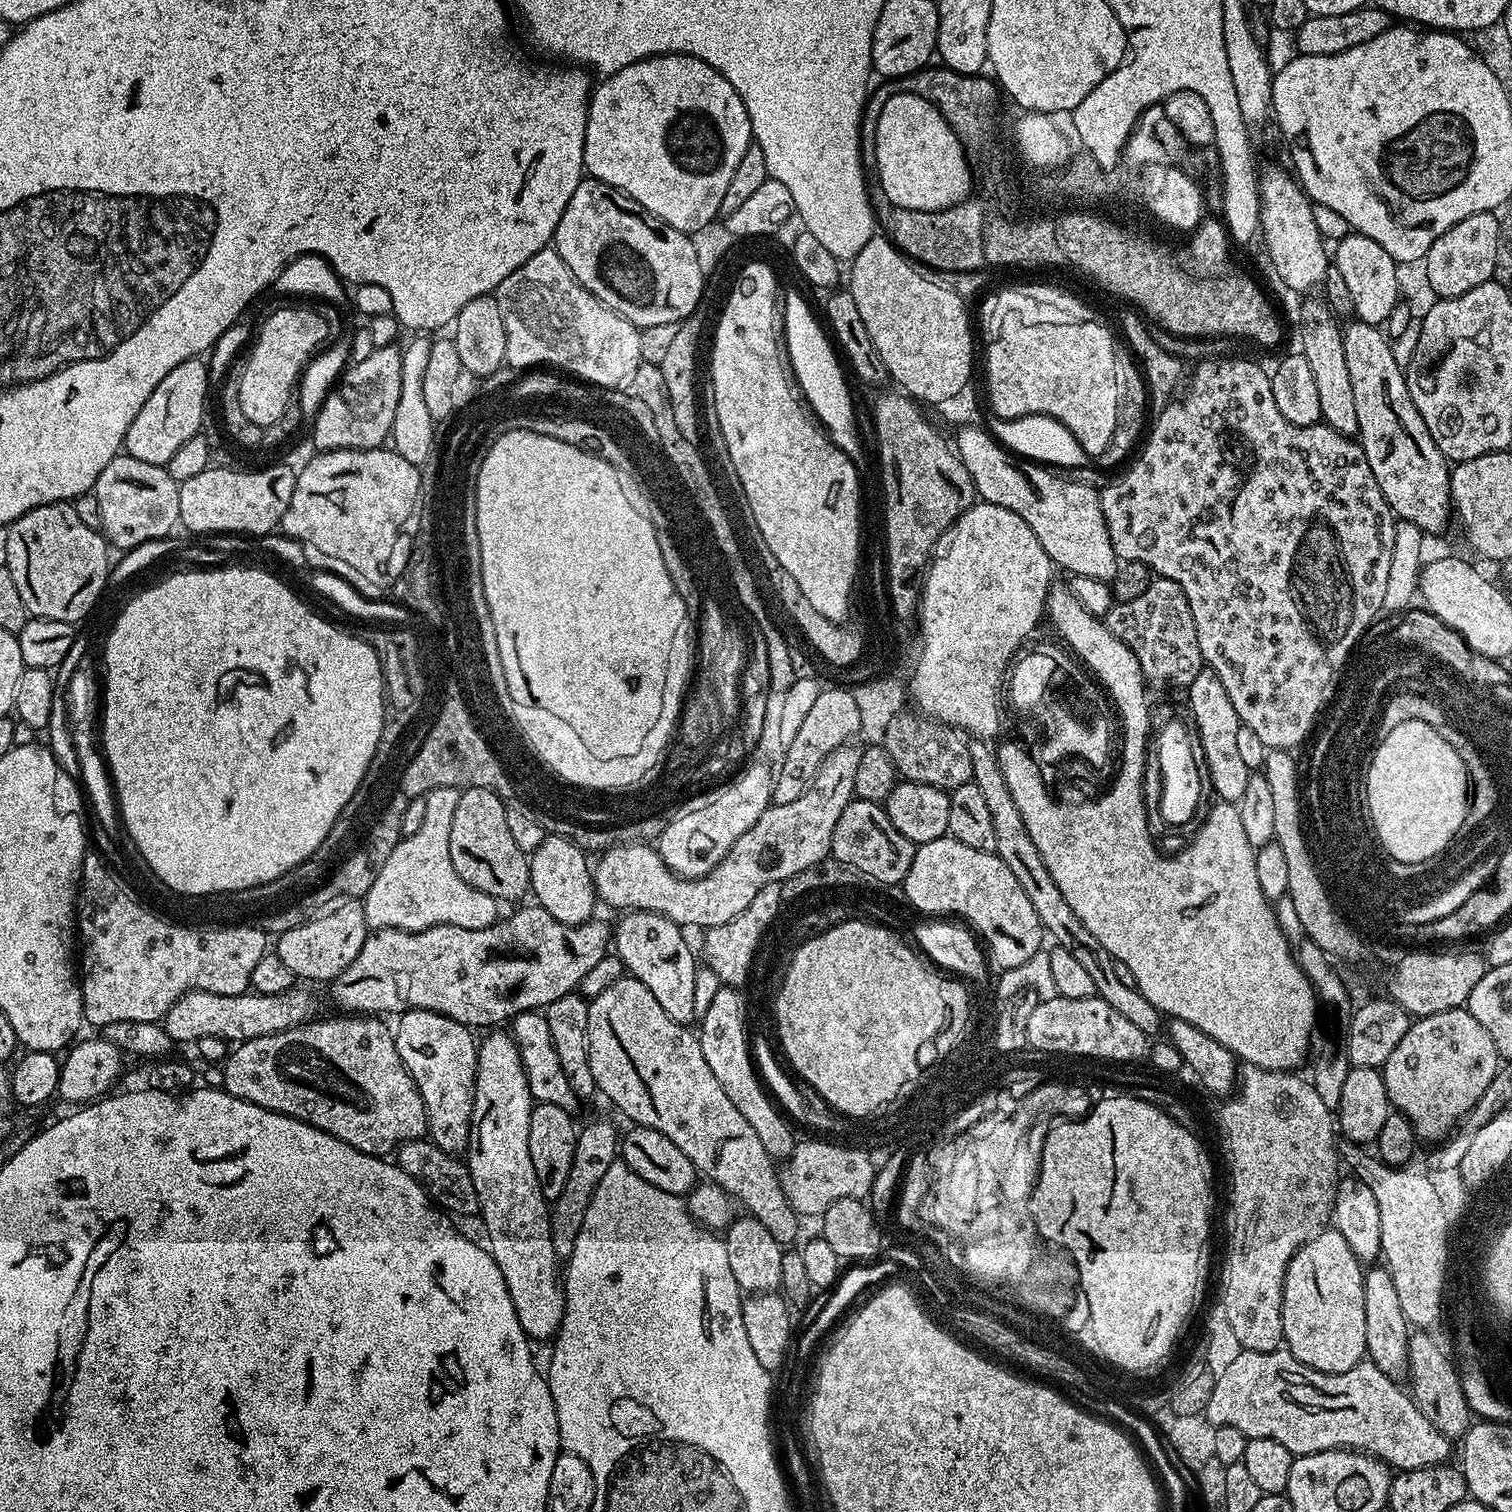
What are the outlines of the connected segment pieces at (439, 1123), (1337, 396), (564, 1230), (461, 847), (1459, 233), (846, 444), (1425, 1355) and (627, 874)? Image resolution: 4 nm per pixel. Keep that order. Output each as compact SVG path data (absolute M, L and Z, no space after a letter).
M430 1010L403 1013L394 1024L398 1054L412 1073L426 1106L427 1135L442 1150L460 1154L467 1149L476 1089L476 1049L473 1029Z
M1323 299L1308 300L1300 308L1299 351L1310 362L1314 382L1318 389L1318 403L1322 406L1320 419L1344 436L1358 433L1358 413L1354 411L1354 389L1350 386L1350 374L1346 371L1344 333L1333 309Z
M592 1120L576 1133L574 1146L574 1162L570 1166L570 1175L566 1178L566 1186L562 1186L562 1194L550 1204L550 1238L554 1238L554 1250L557 1257L567 1258L572 1255L574 1242L578 1242L578 1230L582 1230L582 1222L586 1218L586 1210L590 1206L590 1198L594 1198L594 1190L598 1190L598 1182L610 1166L618 1160L618 1132L608 1120Z
M486 788L463 789L450 825L450 859L459 877L498 902L516 900L530 892L529 857L514 842L506 823L506 804Z
M1496 212L1470 214L1470 218L1462 218L1462 222L1450 226L1450 230L1430 246L1422 261L1436 297L1461 296L1466 290L1474 290L1474 286L1489 283L1496 274L1499 245L1500 216Z
M788 292L785 296L783 293L782 340L786 345L786 360L790 365L791 375L807 407L814 413L815 419L822 425L823 431L827 433L832 443L837 444L848 456L856 458L859 457L862 439L858 431L858 412L852 409L852 396L848 393L847 382L844 381L845 369L842 367L841 357L825 325L821 324L816 321L811 306L798 293Z
M1416 1330L1408 1337L1408 1375L1407 1383L1412 1383L1412 1401L1422 1410L1422 1414L1447 1440L1456 1442L1468 1431L1474 1420L1466 1394L1463 1393L1460 1374L1453 1357L1448 1357L1440 1349L1438 1341L1428 1330Z
M849 742L838 746L838 750L834 750L824 759L822 766L816 772L816 777L812 779L808 789L798 798L794 798L794 802L786 802L785 804L772 804L762 814L762 818L758 818L758 822L754 822L754 826L750 830L746 830L746 834L742 834L742 838L738 838L738 842L734 842L734 846L728 851L728 855L724 857L724 861L712 871L709 876L703 876L697 880L687 880L685 876L676 876L666 866L666 862L660 857L659 851L651 843L637 844L619 844L609 849L599 857L600 860L594 864L594 879L596 882L596 894L601 901L604 900L612 908L620 908L619 910L635 910L638 912L657 912L666 918L670 918L675 924L687 926L689 929L700 928L699 930L707 930L709 928L717 928L726 922L730 922L734 918L738 918L738 914L742 914L742 910L746 910L746 906L750 906L751 900L758 895L758 890L762 890L762 886L770 886L771 884L781 885L784 880L790 878L799 871L806 870L807 867L814 866L815 863L822 862L830 856L832 850L832 839L834 838L834 826L838 826L838 818L842 818L842 810L846 810L846 806L855 797L855 775L858 771L858 764L861 756L861 749L855 748L855 743Z

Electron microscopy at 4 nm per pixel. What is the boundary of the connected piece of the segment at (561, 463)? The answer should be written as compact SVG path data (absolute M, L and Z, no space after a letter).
M514 430L502 435L486 452L482 468L474 475L481 574L483 585L492 588L494 618L500 620L497 644L506 686L511 692L516 692L518 702L537 700L544 704L544 708L552 708L552 712L564 716L564 720L568 720L568 724L572 724L572 728L588 740L588 748L592 748L592 752L600 752L600 756L624 756L624 752L632 752L632 748L644 740L644 732L652 728L652 720L656 720L656 712L660 712L660 691L670 686L668 663L672 660L672 647L676 644L680 627L686 624L684 603L670 574L666 574L666 562L662 562L662 551L658 550L658 538L652 522L641 509L639 512L628 501L620 480L621 473L602 462L602 458L591 456L574 446L566 446L566 442L558 442L558 438L546 438L526 430Z

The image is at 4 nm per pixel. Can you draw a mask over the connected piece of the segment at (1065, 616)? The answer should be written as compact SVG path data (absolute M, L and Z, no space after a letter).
M1053 587L1048 594L1046 616L1049 621L1052 619L1053 626L1060 631L1069 649L1080 648L1080 652L1084 652L1084 660L1088 660L1088 664L1108 680L1108 688L1112 688L1112 692L1142 692L1138 658L1109 630L1101 617L1099 620L1094 613L1084 609L1083 602L1074 593Z

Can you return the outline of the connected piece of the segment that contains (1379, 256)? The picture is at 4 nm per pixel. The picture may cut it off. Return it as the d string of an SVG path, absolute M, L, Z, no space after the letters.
M1360 232L1347 234L1340 240L1336 252L1334 248L1334 266L1342 274L1342 279L1350 289L1350 298L1354 302L1355 319L1363 324L1383 325L1390 318L1390 312L1401 299L1398 280L1395 277L1397 263L1374 238L1366 238Z

